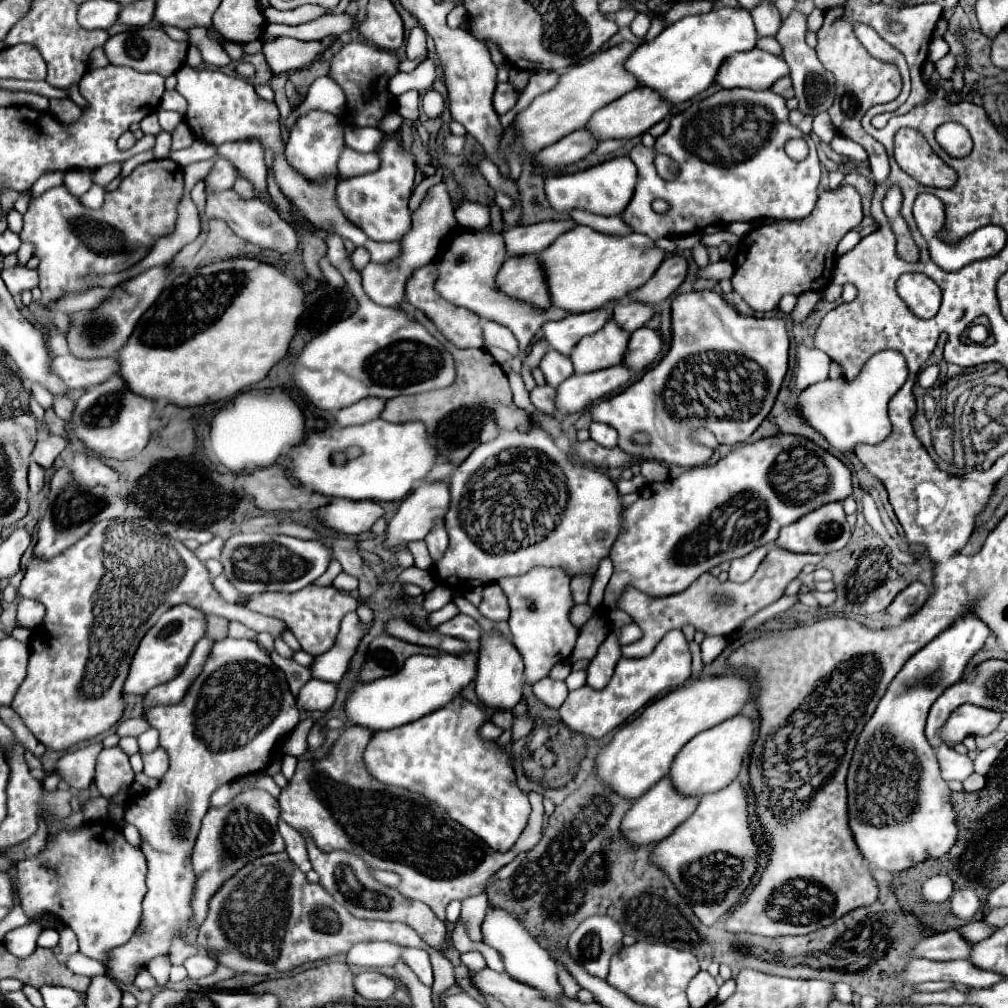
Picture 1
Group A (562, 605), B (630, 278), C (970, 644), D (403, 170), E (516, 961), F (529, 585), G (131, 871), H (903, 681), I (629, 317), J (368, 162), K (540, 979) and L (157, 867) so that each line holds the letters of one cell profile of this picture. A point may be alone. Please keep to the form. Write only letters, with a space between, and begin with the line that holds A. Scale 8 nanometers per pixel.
A F
B
C H
D
E K
G
I
J
L

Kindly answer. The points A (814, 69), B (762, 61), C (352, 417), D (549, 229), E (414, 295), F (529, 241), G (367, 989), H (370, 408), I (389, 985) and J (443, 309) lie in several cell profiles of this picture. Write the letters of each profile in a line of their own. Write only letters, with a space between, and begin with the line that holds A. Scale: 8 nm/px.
A
B
C H
D F
E J
G I

